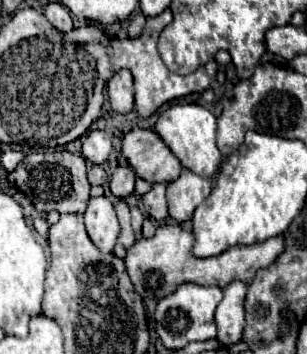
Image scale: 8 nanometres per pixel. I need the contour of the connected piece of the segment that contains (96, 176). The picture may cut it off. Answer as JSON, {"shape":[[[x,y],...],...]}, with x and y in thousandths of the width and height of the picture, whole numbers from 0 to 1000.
{"shape":[[[300,466],[293,483],[287,483],[287,506],[293,506],[293,523],[339,523],[352,511],[339,477],[326,466]]]}

